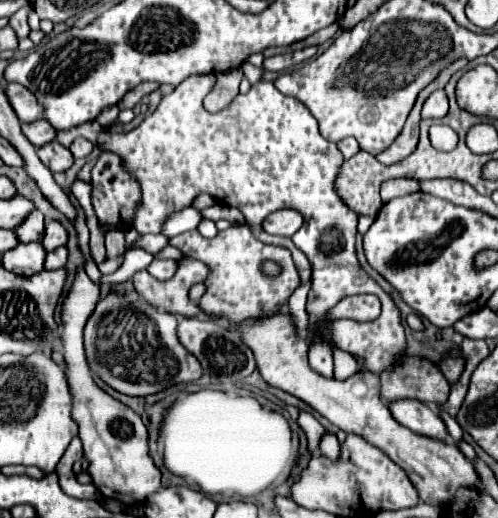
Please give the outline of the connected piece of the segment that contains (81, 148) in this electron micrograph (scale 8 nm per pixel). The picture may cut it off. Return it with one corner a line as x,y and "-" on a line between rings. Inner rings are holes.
79,137
79,139
75,139
71,143
69,149
71,149
71,153
73,153
75,159
81,159
81,157
87,157
93,151
93,143
87,141
87,139
83,139
83,137

